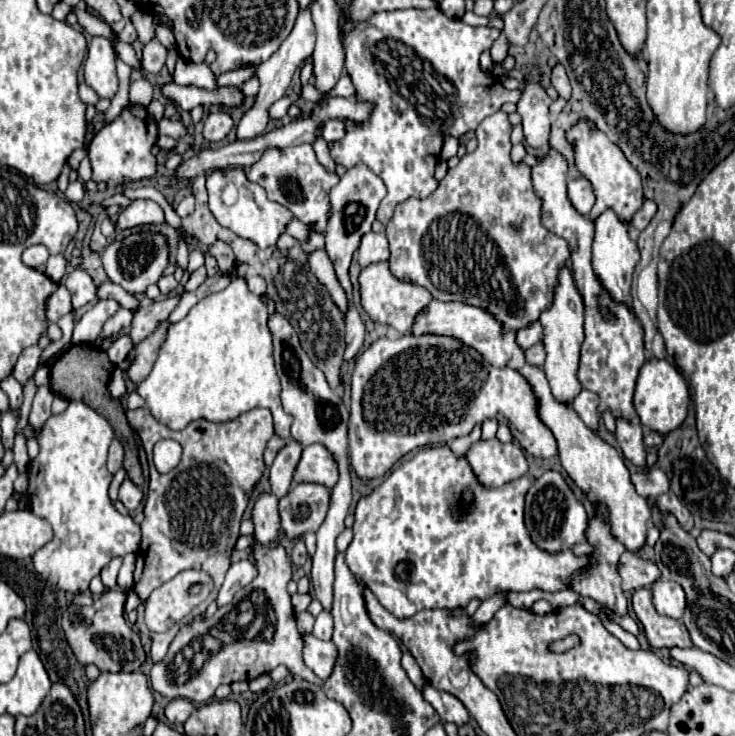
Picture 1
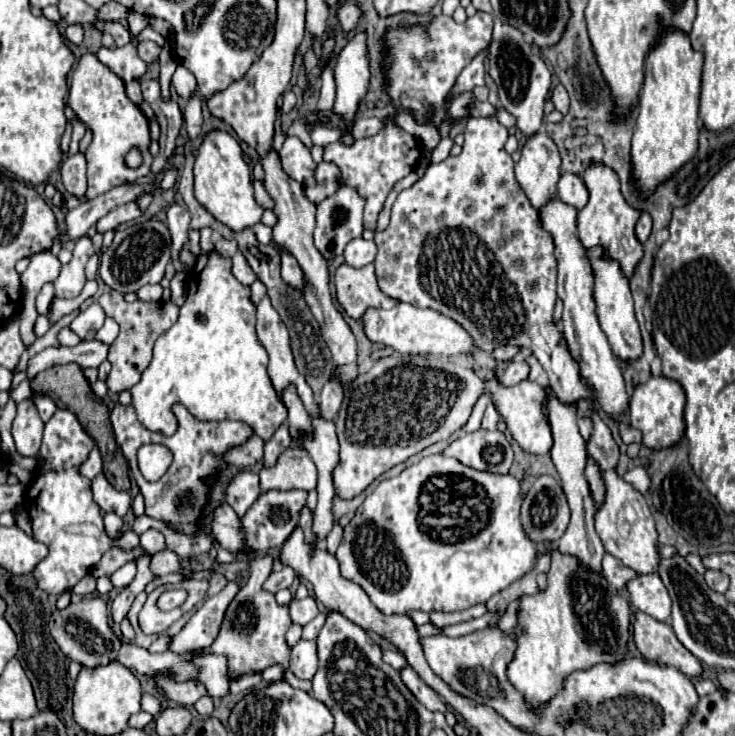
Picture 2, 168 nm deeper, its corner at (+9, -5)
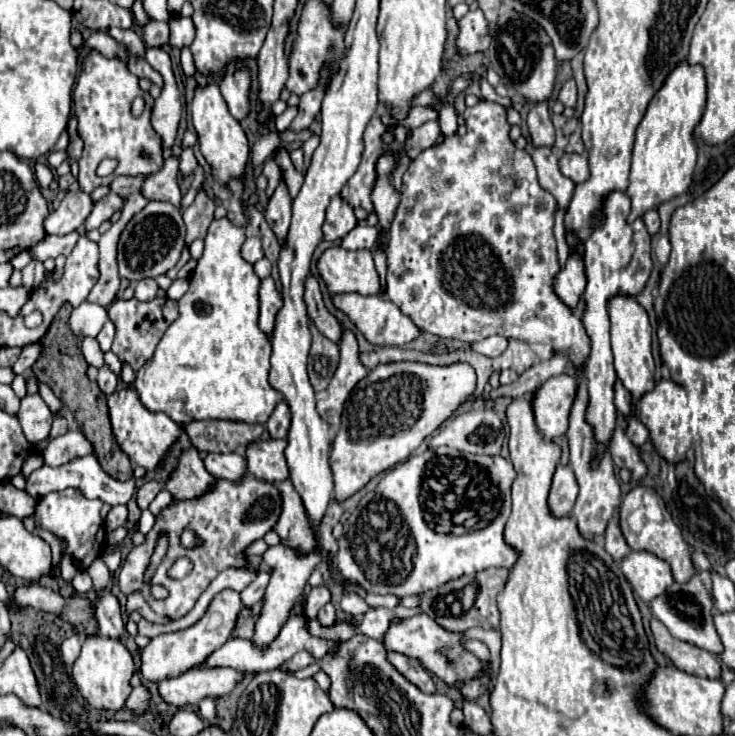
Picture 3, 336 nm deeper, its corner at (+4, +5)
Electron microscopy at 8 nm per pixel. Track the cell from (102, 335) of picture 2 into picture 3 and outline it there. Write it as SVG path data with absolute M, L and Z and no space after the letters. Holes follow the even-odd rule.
M108 320L108 322L104 324L104 328L100 330L100 334L96 336L96 340L98 340L102 352L108 352L108 350L110 350L112 340L114 340L114 334L116 334L116 328L114 328L114 324Z

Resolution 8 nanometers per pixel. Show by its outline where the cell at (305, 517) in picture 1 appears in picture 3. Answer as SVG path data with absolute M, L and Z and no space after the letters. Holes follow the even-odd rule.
M244 474L244 478L240 478L240 482L228 482L228 480L220 478L200 498L192 498L192 500L174 500L172 498L172 502L166 508L162 508L160 514L156 516L156 524L146 534L146 542L140 544L140 546L134 546L130 550L130 554L126 556L126 560L122 562L120 576L118 576L120 590L126 596L132 594L132 592L140 592L156 614L170 616L172 620L182 618L184 614L188 614L192 610L192 606L196 604L200 594L208 588L208 584L222 570L244 568L246 566L244 550L252 542L260 540L268 530L274 528L274 524L278 522L278 516L280 516L280 502L282 500L280 500L280 492L276 490L276 486L270 484L270 482L252 478L252 474ZM186 528L192 530L202 544L192 546L192 548L184 548L180 544L180 534ZM162 530L166 530L168 536L170 536L170 548L168 548L164 560L160 562L160 566L156 568L154 584L164 586L168 590L168 596L164 600L154 600L148 586L142 582L142 576L146 572L146 566L148 566L150 558L152 558L158 532L162 532ZM180 556L188 556L194 562L194 568L186 578L178 580L176 584L170 584L170 578L168 578L166 570Z

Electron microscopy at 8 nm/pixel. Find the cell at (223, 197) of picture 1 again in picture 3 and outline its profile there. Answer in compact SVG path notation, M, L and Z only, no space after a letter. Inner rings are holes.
M206 84L206 86L198 86L194 92L194 100L190 106L190 114L192 114L192 124L196 128L198 134L198 142L200 142L200 150L204 154L204 158L212 164L212 174L226 184L230 176L242 178L244 174L244 166L248 164L250 158L250 146L248 146L248 138L240 126L240 122L236 118L232 118L232 114L228 112L228 104L224 102L218 84Z

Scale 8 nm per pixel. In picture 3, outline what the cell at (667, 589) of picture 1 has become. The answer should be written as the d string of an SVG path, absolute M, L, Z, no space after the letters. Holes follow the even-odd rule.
M632 550L622 558L620 568L644 602L660 596L674 582L670 566L646 550Z

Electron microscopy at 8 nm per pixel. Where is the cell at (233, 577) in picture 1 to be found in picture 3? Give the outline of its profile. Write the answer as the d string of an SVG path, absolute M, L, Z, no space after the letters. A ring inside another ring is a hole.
M222 590L210 604L208 612L204 614L204 618L186 628L186 630L178 630L178 632L170 632L170 634L160 634L156 638L150 640L150 644L146 648L142 648L142 656L140 656L140 674L144 680L166 680L166 678L176 678L196 666L200 666L202 662L206 662L206 658L218 650L232 634L234 626L236 626L236 618L242 610L242 602L240 602L240 594L234 590Z

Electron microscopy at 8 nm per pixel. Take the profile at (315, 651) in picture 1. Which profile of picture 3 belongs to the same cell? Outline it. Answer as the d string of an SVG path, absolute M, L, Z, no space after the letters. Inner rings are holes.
M302 650L302 652L296 652L290 660L286 660L286 662L280 666L280 670L284 670L284 672L296 672L296 670L300 670L300 668L306 668L306 666L312 664L312 662L316 662L316 660L312 658L312 654L306 652L306 650Z

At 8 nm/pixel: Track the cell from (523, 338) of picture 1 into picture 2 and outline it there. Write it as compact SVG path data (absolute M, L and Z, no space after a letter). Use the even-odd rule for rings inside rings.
M499 346L493 352L495 360L499 360L499 362L509 362L515 358L515 354L519 354L519 348L515 348L515 346Z

